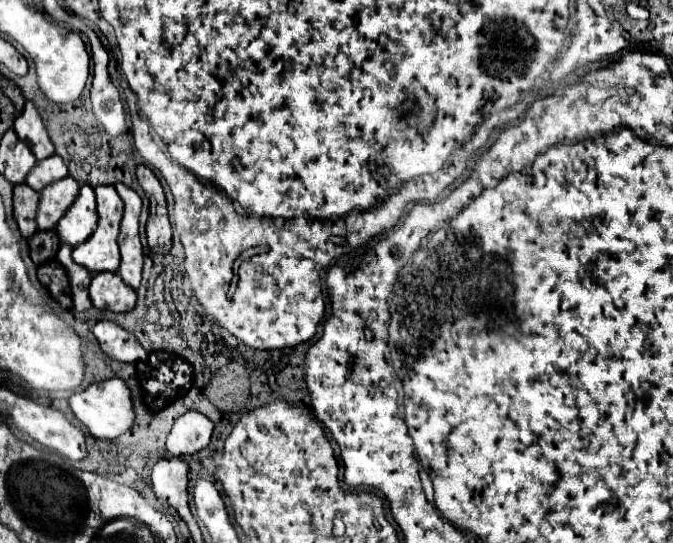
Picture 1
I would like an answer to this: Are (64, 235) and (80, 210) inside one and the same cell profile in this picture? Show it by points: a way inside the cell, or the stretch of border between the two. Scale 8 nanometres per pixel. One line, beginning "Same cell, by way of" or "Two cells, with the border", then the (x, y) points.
Same cell, by way of (73, 221)

